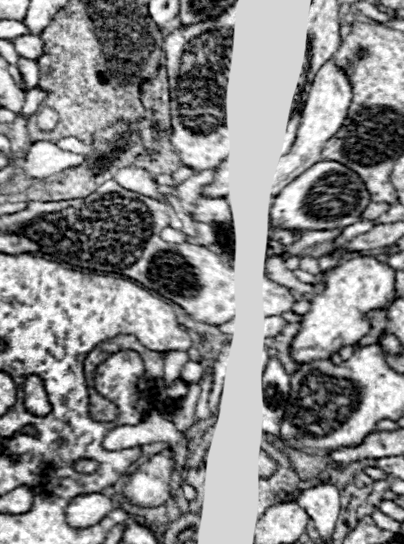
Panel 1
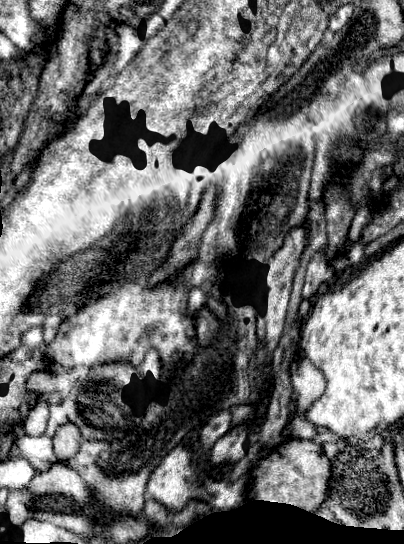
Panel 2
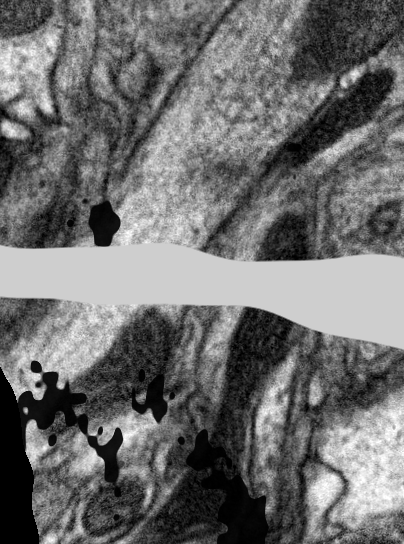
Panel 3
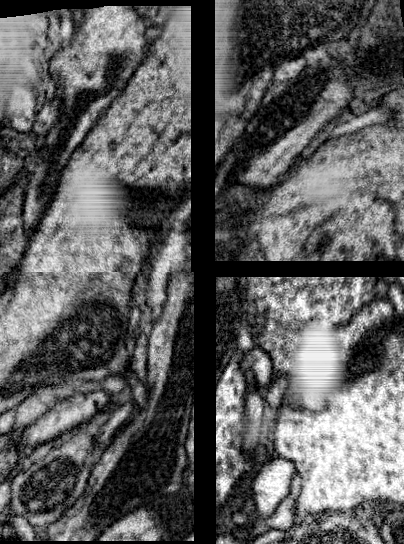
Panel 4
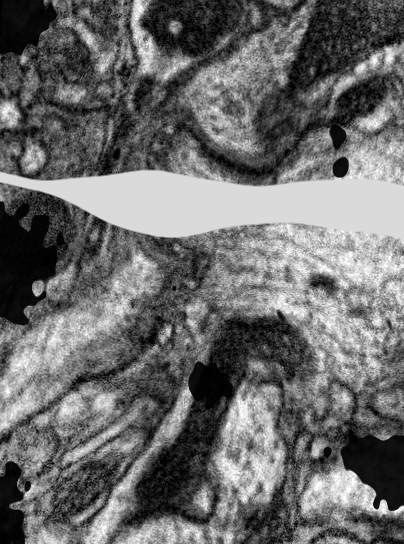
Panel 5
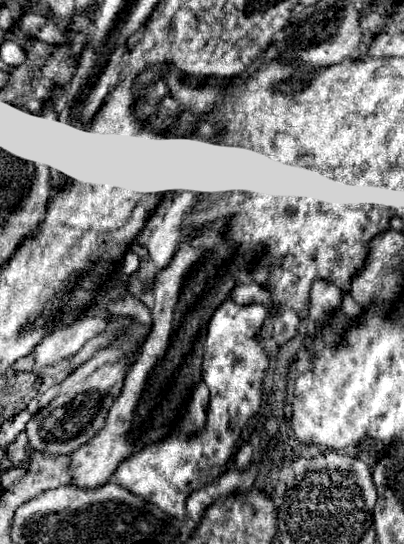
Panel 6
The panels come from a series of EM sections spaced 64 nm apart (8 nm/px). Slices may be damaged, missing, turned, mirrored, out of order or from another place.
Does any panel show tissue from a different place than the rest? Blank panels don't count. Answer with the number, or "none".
1

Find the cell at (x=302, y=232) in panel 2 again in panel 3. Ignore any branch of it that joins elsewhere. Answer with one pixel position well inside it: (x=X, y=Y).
(x=270, y=419)

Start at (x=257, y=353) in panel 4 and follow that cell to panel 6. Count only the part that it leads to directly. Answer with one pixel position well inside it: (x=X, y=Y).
(x=242, y=295)

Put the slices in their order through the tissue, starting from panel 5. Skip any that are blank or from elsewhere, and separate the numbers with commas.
5, 6, 4, 3, 2

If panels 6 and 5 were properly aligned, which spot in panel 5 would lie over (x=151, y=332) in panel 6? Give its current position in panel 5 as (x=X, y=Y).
(x=169, y=412)

